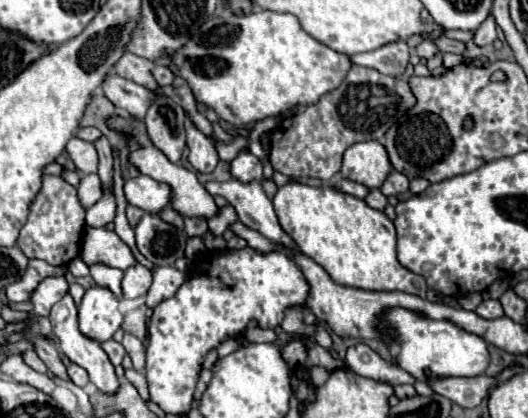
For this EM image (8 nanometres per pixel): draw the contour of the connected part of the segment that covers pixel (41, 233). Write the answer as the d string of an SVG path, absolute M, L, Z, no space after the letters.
M44 176L42 188L30 204L28 222L20 230L18 246L28 258L38 258L48 264L68 264L80 254L80 236L84 226L84 208L78 202L76 188L66 184L60 176Z

